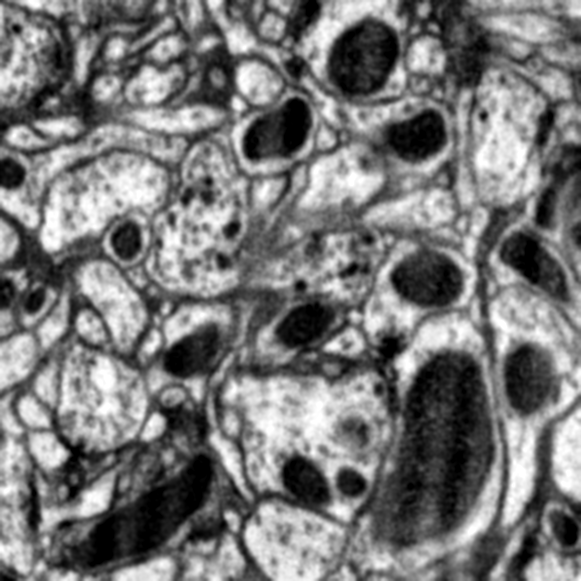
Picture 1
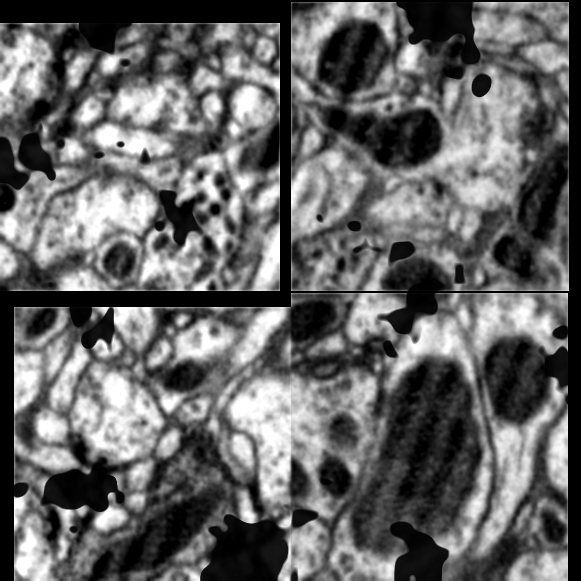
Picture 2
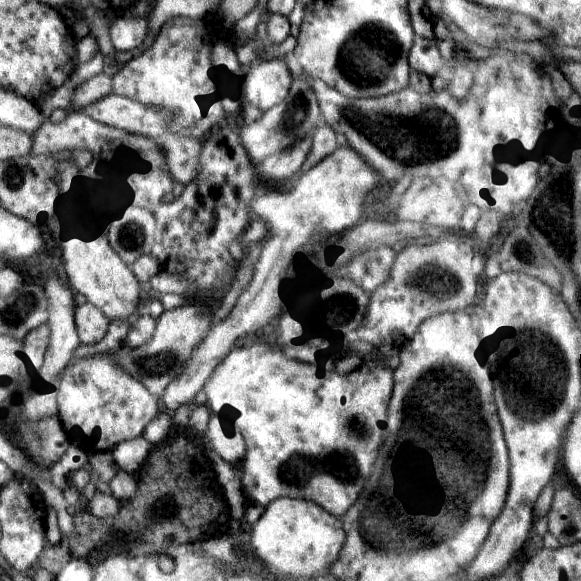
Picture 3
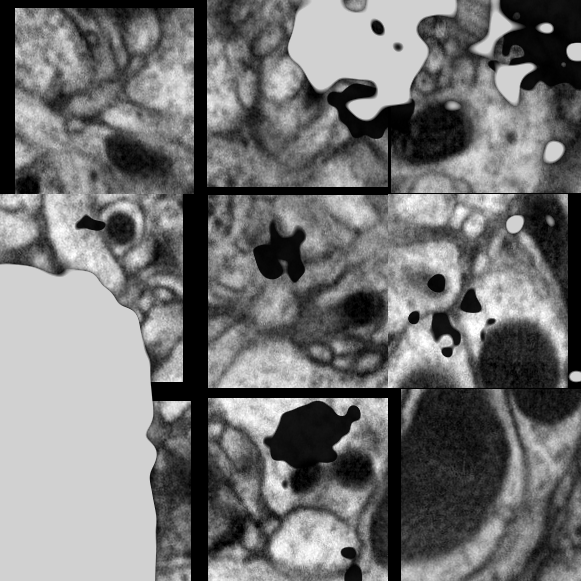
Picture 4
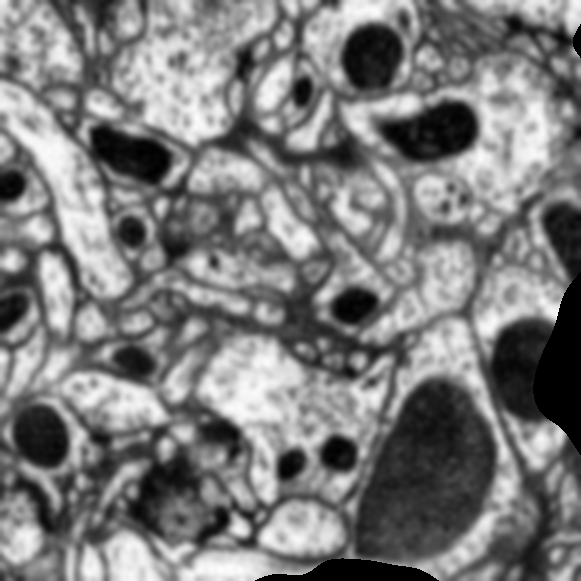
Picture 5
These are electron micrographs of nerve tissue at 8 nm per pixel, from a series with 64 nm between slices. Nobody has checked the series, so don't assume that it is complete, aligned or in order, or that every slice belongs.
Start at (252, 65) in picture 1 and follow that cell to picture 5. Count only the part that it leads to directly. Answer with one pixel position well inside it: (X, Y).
(279, 79)

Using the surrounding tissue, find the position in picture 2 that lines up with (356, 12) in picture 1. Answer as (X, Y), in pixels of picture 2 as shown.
(343, 13)

